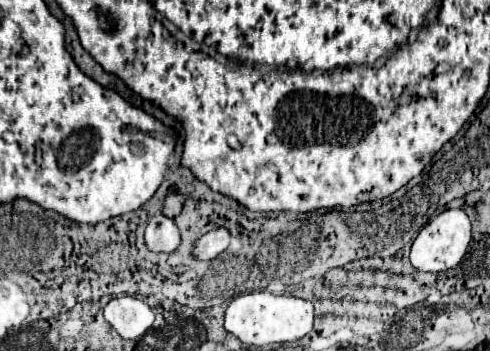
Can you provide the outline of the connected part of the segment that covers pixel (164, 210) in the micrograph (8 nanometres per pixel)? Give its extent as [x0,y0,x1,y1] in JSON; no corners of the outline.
[161,190,183,218]

